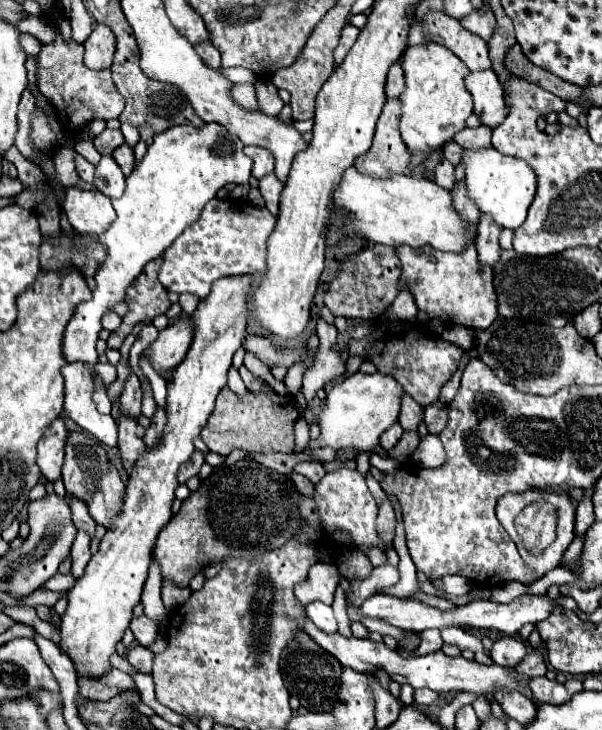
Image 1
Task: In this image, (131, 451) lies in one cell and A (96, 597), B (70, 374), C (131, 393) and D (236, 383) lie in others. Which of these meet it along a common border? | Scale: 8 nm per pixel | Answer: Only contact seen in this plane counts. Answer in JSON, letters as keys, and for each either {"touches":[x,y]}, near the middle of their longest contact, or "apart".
{"A":{"touches":[136,461]},"B":{"touches":[117,434]},"C":{"touches":[129,415]},"D":"apart"}

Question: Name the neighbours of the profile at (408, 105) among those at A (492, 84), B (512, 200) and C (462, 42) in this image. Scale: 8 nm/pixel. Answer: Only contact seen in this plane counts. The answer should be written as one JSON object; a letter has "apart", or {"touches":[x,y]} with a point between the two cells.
{"A":{"touches":[469,91]},"B":"apart","C":{"touches":[453,52]}}

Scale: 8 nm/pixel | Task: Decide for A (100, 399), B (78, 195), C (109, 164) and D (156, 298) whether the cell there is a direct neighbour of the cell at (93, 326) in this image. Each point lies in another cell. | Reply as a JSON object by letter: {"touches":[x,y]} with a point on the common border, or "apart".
{"A":"apart","B":{"touches":[113,221]},"C":{"touches":[123,191]},"D":{"touches":[138,276]}}

